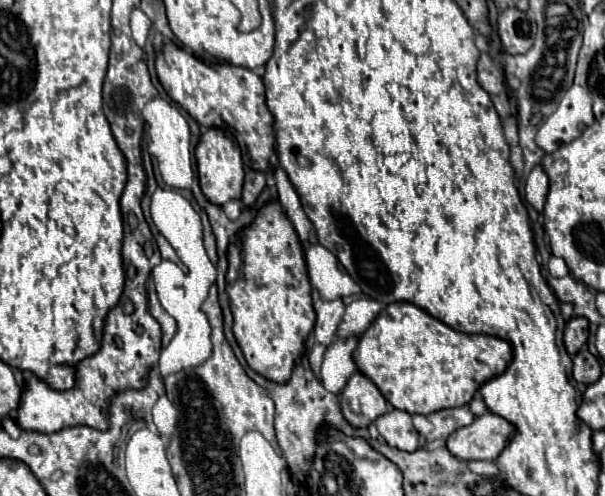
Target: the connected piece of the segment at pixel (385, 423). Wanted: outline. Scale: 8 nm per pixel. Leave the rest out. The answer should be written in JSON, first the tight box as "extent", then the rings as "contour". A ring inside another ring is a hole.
{"extent":[376,409,418,451],"contour":[[[392,409],[380,415],[376,421],[378,433],[386,439],[390,447],[402,451],[414,451],[418,447],[418,433],[412,425],[412,415],[400,409]]]}

